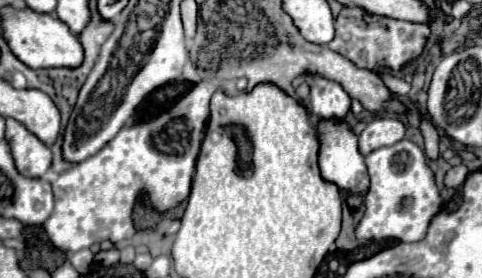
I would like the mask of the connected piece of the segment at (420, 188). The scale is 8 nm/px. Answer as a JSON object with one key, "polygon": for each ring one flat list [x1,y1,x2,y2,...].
{"polygon":[[403,138,393,146,377,148,365,156,371,186,365,196,365,216,357,226,357,238,363,240,401,240,419,242,427,234,431,218,441,212,443,200,433,180,433,172,427,164,425,152]]}

